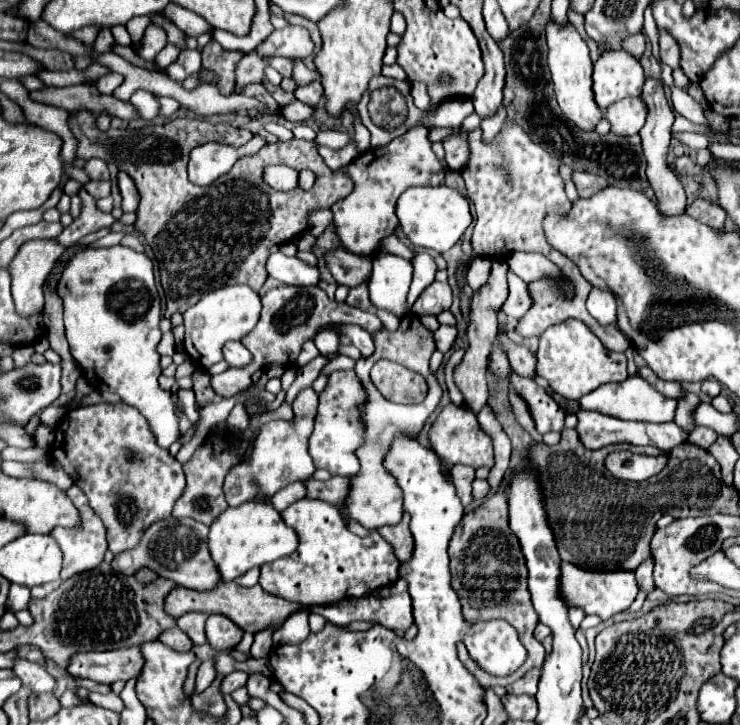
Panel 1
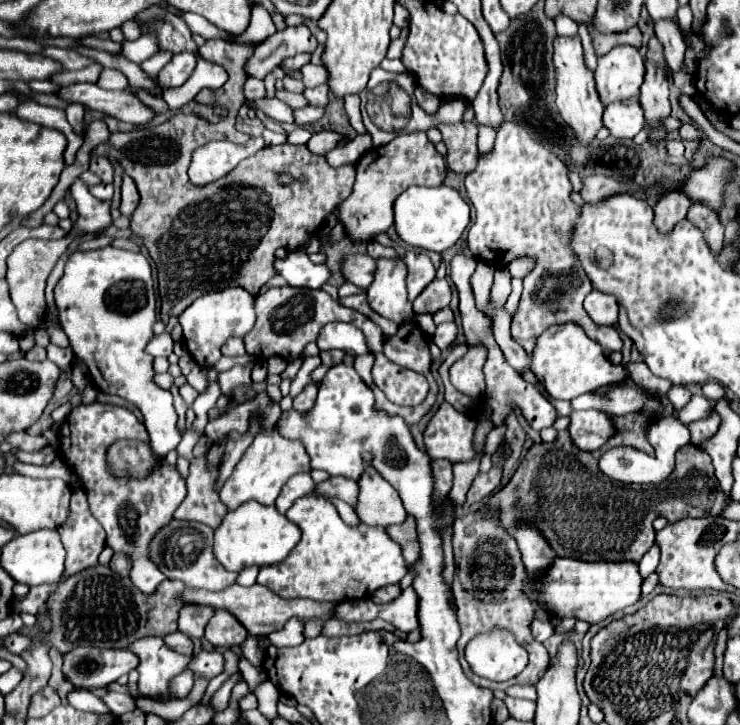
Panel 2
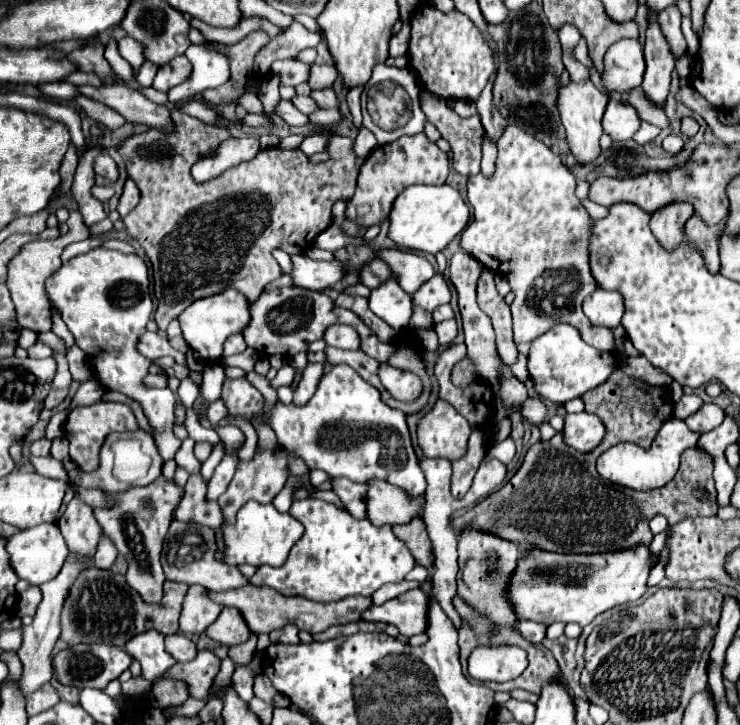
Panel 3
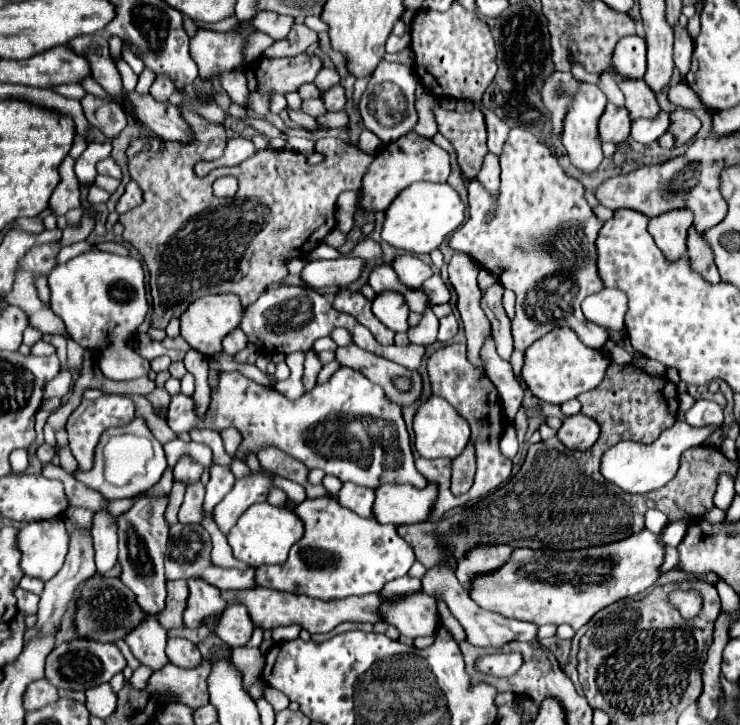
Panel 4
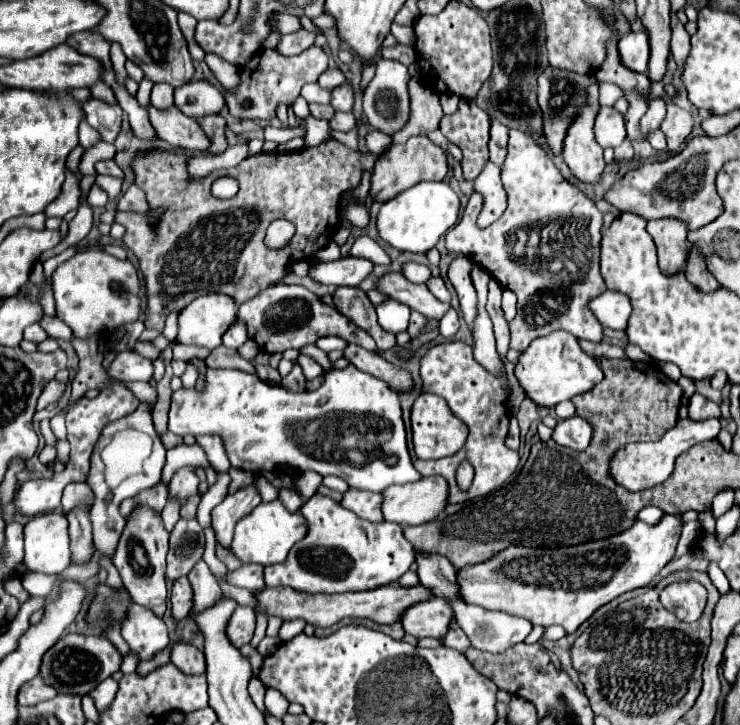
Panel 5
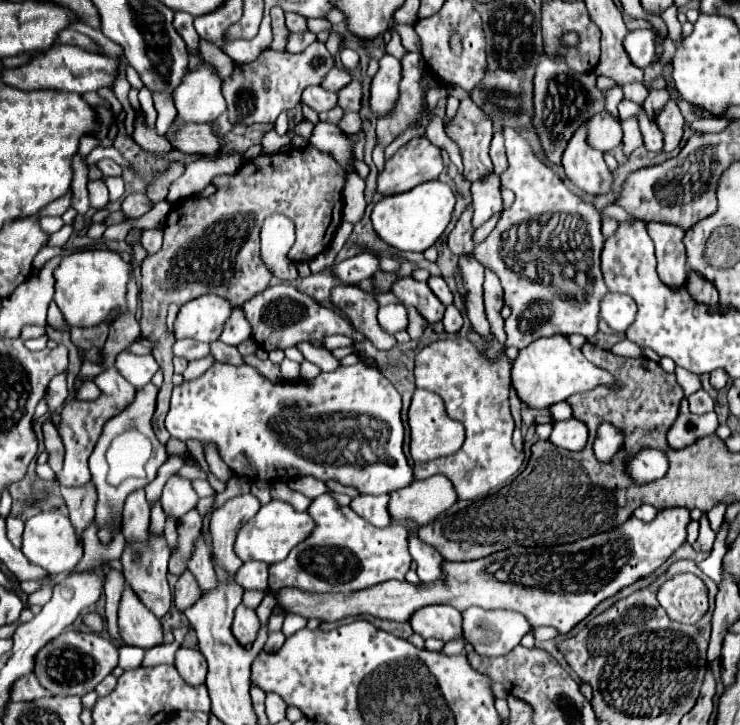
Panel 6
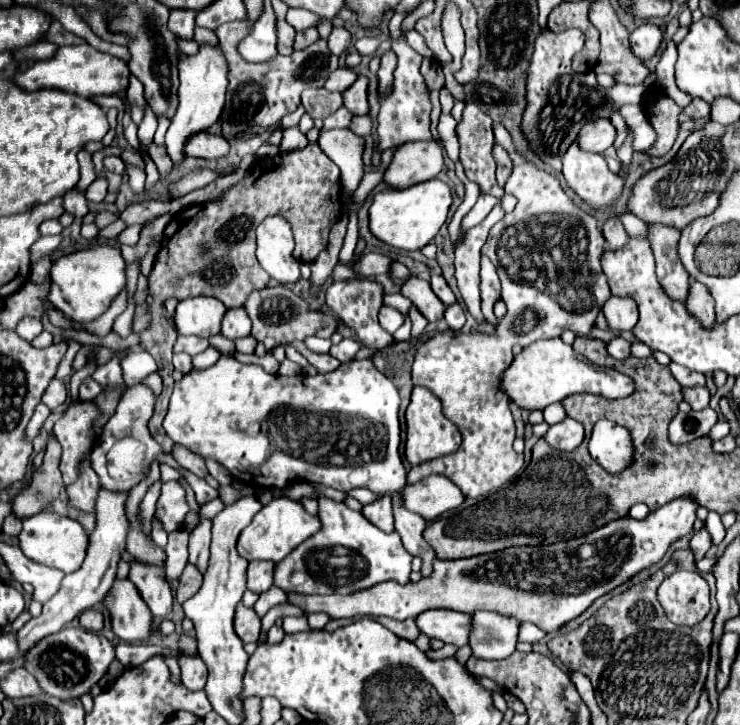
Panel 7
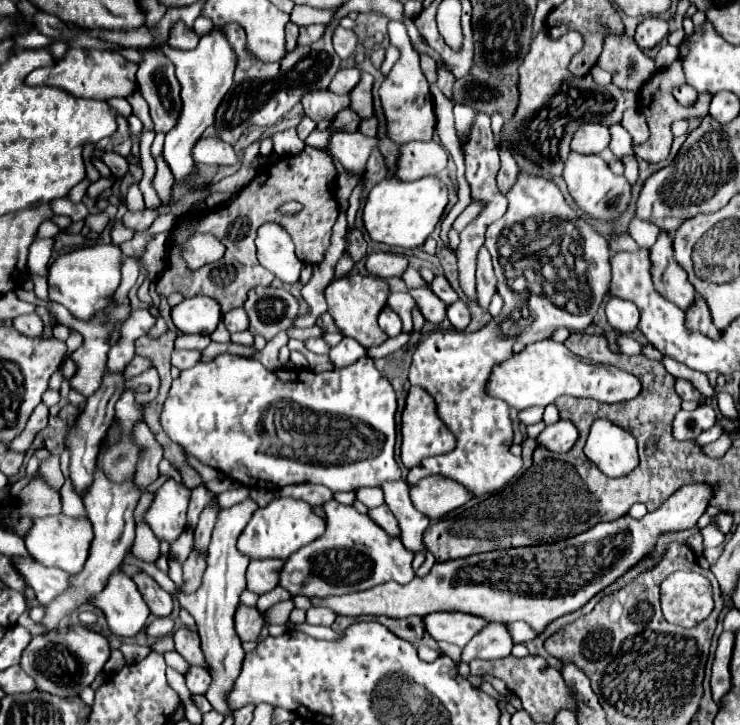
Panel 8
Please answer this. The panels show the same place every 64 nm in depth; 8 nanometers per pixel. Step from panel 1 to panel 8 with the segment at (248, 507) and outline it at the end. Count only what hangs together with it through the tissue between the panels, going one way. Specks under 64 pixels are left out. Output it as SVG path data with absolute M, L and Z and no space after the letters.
M276 498L268 506L258 508L248 526L238 536L238 550L246 554L248 558L282 558L286 560L294 552L298 552L302 546L314 542L320 538L326 530L326 522L314 514L312 506L304 500L294 498Z

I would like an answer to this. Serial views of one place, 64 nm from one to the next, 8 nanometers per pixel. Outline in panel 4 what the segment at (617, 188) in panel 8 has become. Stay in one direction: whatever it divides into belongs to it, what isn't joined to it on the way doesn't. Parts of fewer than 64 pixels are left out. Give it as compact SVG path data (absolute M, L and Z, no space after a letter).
M582 84L580 92L576 92L576 100L572 100L572 108L568 108L568 116L564 120L564 134L562 134L562 144L568 152L570 162L582 170L584 174L592 174L598 170L598 166L602 164L602 146L600 146L600 138L596 132L596 124L598 118L602 116L606 106L606 96L604 92L594 86L594 84Z

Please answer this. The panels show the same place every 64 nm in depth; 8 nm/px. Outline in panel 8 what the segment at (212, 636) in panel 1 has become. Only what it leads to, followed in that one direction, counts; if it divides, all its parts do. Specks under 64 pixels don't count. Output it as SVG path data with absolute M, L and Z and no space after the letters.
M240 604L236 610L236 632L242 642L254 642L258 640L262 626L264 626L264 616L256 606L244 606Z

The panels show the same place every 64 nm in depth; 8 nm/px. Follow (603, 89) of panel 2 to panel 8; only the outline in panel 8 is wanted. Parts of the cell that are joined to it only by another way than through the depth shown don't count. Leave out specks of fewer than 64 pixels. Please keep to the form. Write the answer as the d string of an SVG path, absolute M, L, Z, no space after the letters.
M646 16L640 24L638 24L638 30L636 30L636 44L640 48L652 48L656 44L660 44L662 38L666 38L668 34L668 22L660 16Z

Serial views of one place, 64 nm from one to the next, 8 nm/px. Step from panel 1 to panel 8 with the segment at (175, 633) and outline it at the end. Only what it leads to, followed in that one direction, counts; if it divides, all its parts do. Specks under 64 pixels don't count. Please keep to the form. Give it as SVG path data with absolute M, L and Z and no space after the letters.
M192 666L190 672L186 674L186 686L190 688L192 696L198 696L198 694L202 696L202 694L206 694L210 682L212 682L212 676L210 676L210 672L206 672L204 668Z

